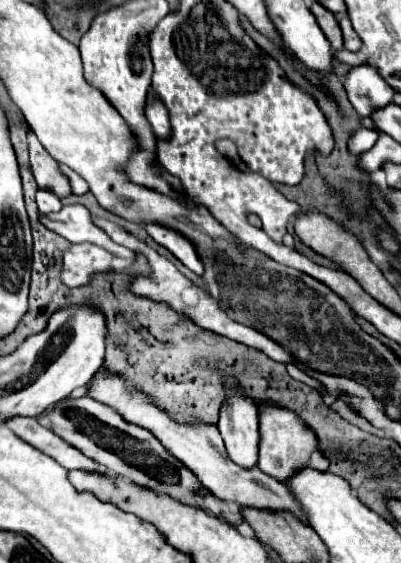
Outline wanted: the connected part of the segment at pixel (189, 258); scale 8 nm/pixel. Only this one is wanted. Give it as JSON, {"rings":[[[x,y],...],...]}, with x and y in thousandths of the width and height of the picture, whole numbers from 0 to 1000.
{"rings":[[[367,398],[362,401],[367,416],[401,437],[411,437],[451,469],[461,469],[476,483],[486,483],[491,490],[506,490],[506,465],[491,451],[491,440],[481,437],[481,430],[456,419],[451,412],[431,409],[431,405],[416,405],[416,401],[401,401],[401,398]]]}

